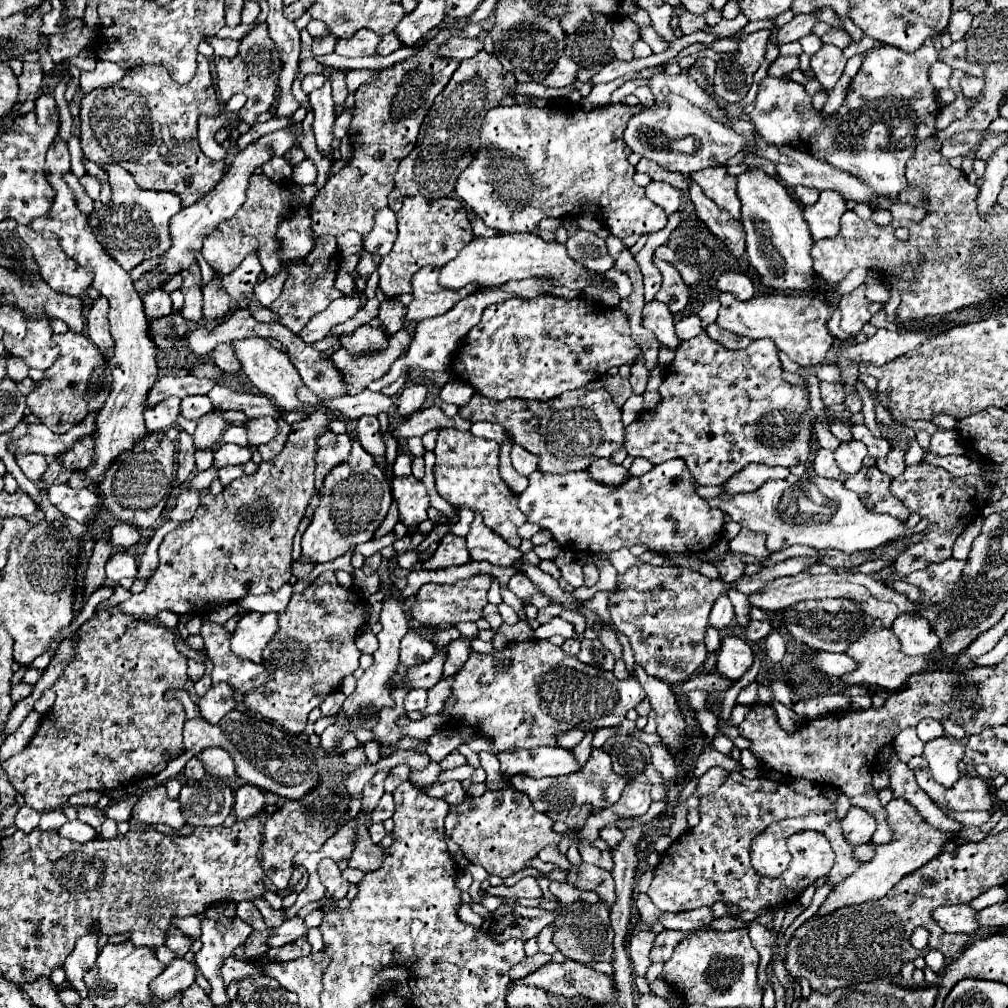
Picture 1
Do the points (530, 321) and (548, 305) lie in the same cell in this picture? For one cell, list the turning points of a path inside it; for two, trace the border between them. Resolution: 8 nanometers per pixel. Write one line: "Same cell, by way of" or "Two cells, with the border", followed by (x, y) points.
Same cell, by way of (533, 322), (540, 314)

